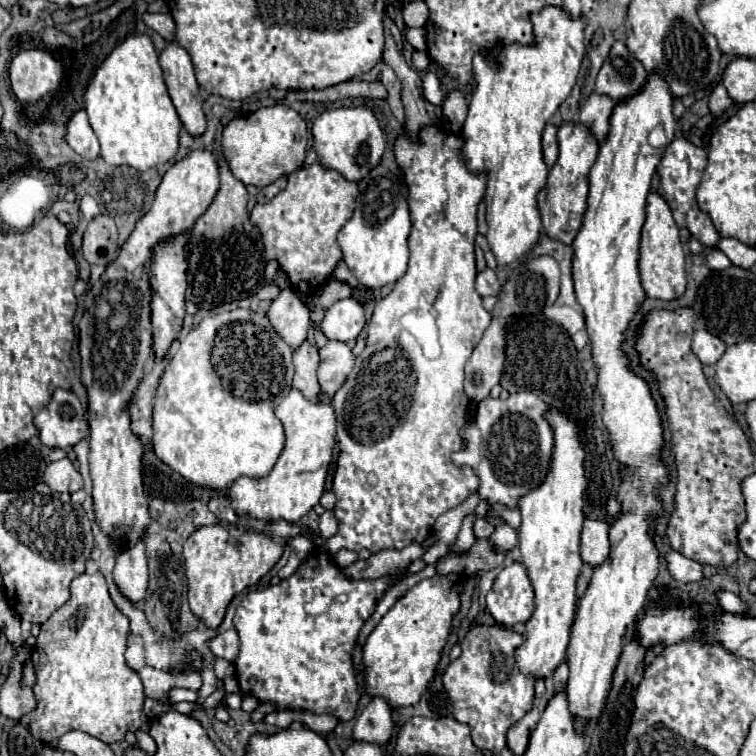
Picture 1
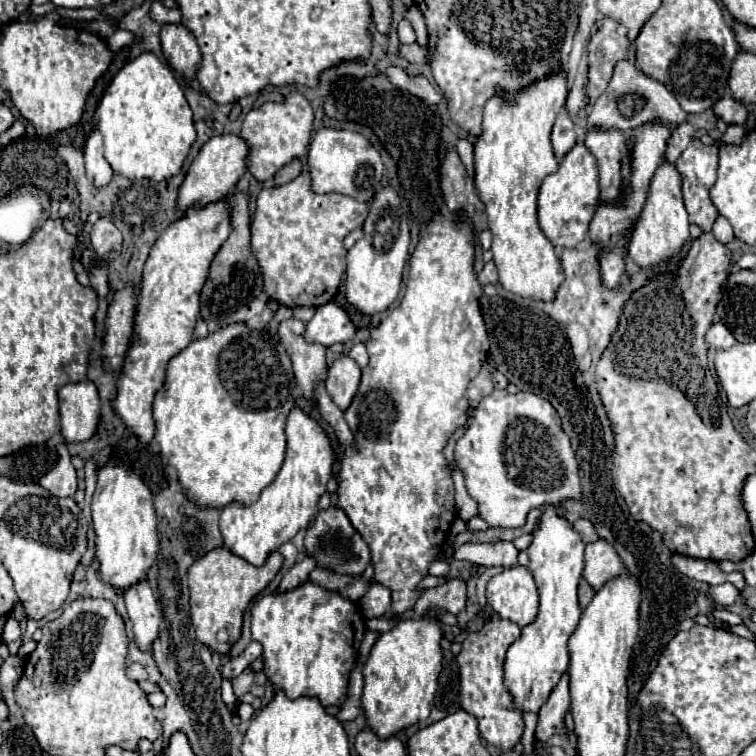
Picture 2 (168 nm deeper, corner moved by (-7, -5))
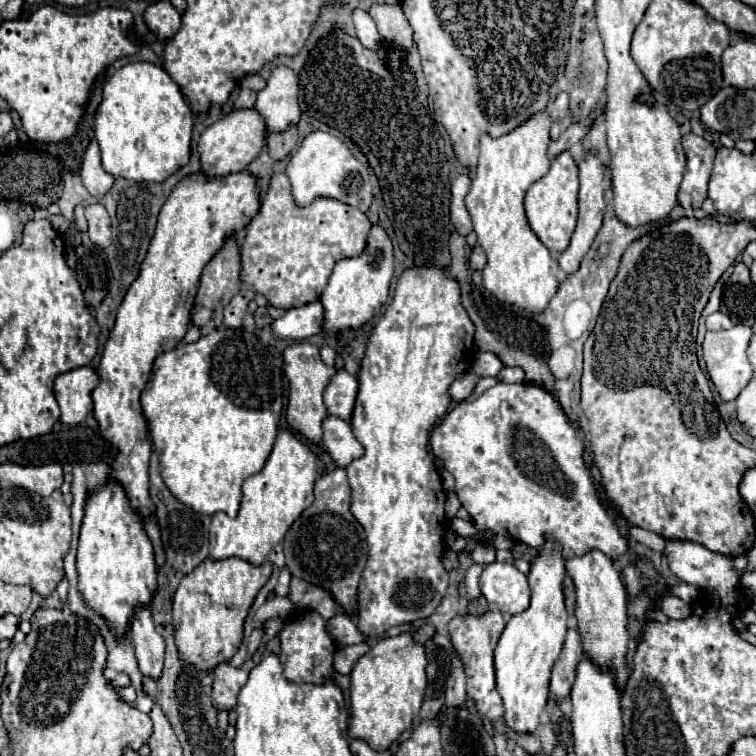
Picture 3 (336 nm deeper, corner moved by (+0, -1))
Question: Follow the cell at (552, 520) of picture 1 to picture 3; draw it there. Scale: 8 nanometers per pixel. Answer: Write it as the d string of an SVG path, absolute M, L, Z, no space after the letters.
M547 542L541 554L533 560L529 572L531 586L531 604L521 614L509 618L499 644L495 648L495 674L497 690L505 704L505 726L515 734L531 734L539 726L539 716L549 698L549 678L551 666L561 652L565 632L567 632L567 612L563 602L563 584L565 578L565 558L561 548L553 542Z

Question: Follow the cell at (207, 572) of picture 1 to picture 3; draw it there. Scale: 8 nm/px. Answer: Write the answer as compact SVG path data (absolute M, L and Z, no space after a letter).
M241 558L203 560L191 574L187 574L173 598L173 628L179 658L199 666L199 670L213 672L215 666L229 662L243 640L243 622L249 608L271 576L271 564L253 566Z

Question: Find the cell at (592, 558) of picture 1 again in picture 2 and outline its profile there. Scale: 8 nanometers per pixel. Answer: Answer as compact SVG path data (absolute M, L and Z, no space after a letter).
M604 538L586 544L584 562L584 578L594 590L600 590L610 578L622 574L624 568L622 560L618 558L618 552Z

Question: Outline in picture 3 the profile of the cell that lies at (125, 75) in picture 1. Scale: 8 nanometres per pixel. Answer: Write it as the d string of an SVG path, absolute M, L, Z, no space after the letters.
M131 62L117 70L103 86L103 100L95 116L95 138L101 146L103 168L115 178L127 178L137 182L163 182L173 172L183 168L191 156L191 130L193 116L171 76L151 62Z

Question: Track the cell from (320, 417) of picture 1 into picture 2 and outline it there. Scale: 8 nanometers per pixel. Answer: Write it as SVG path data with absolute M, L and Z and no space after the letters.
M300 406L292 408L286 418L286 440L288 450L282 470L278 472L276 480L262 490L260 498L248 506L230 502L222 508L220 514L220 532L224 536L224 546L254 566L262 566L270 552L292 540L298 530L308 528L310 520L318 514L318 500L326 492L326 484L332 476L334 452L330 438L324 428Z

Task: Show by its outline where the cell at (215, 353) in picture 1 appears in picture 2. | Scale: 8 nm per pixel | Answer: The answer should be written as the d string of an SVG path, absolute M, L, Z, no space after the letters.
M244 322L228 324L228 326L220 328L218 332L210 334L206 338L192 340L178 356L174 356L168 362L164 388L156 394L156 400L154 400L154 422L156 422L154 440L158 442L162 454L168 458L168 464L178 472L178 480L180 480L180 484L186 490L190 500L194 500L202 508L206 508L206 506L224 508L226 504L230 504L234 500L240 500L242 504L250 504L250 502L258 500L260 492L274 482L274 478L276 478L276 474L278 474L278 470L282 468L282 462L284 462L284 454L286 454L284 424L286 424L288 412L294 408L294 396L292 396L294 386L296 386L296 380L294 380L294 372L292 372L292 362L290 362L286 348L282 346L282 342L274 334L270 334L268 330L250 330Z

